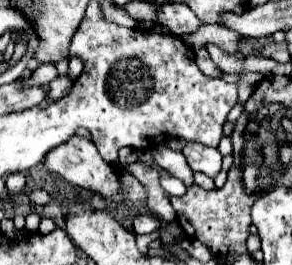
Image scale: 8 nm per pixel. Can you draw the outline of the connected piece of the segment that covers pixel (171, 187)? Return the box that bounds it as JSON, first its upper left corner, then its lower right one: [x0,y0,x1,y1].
[160,172,185,195]

